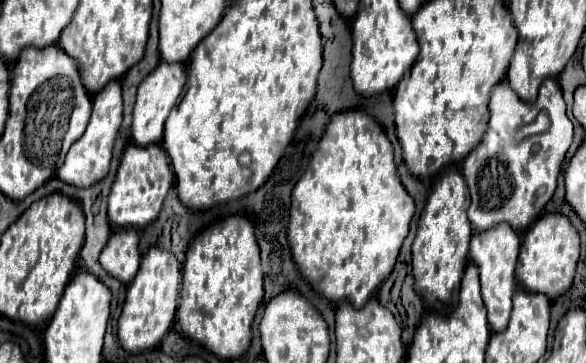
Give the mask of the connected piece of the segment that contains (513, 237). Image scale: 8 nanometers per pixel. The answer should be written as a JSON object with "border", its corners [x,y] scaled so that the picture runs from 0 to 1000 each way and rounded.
{"border":[[[850,617],[836,634],[816,639],[805,650],[802,667],[802,705],[819,733],[819,782],[823,782],[823,821],[833,848],[833,887],[840,909],[860,909],[874,860],[874,810],[881,793],[877,738],[887,689],[887,645],[874,634],[867,617]]]}

